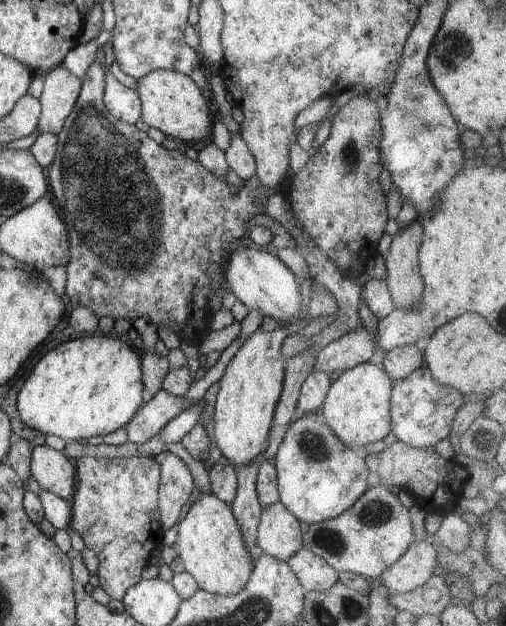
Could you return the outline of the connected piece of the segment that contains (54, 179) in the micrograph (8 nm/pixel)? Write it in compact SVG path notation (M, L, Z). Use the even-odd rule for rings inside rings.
M96 59L88 67L75 107L57 135L57 155L47 171L48 186L71 237L68 241L71 243L71 257L65 266L68 309L85 306L94 311L98 318L111 316L114 321L147 318L158 329L170 328L181 341L192 341L193 345L199 346L210 331L214 312L209 301L215 295L215 289L219 290L219 296L226 289L224 267L231 246L251 229L247 224L249 219L261 214L262 207L256 204L256 200L264 200L284 189L263 185L252 189L244 181L240 189L234 191L225 177L215 175L199 160L191 160L179 150L163 148L135 124L113 119L102 100L105 84L105 73ZM99 227L105 229L107 239L93 237L93 233L103 231ZM95 245L107 245L111 249L121 247L121 259L105 259L93 253Z

